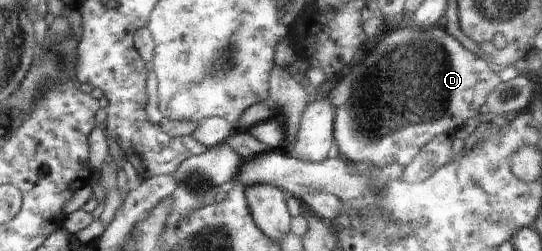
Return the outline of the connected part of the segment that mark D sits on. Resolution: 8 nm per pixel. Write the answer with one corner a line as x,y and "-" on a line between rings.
438,24
400,28
382,35
376,42
380,42
378,48
368,54
364,62
349,66
344,78
331,88
327,98
334,106
334,152
349,163
368,162
376,168
384,168
388,164
405,167
422,150
420,146
408,148
408,132
416,136
428,134
424,142
442,135
454,138
458,126
480,113
487,95
502,81
484,59
464,48

